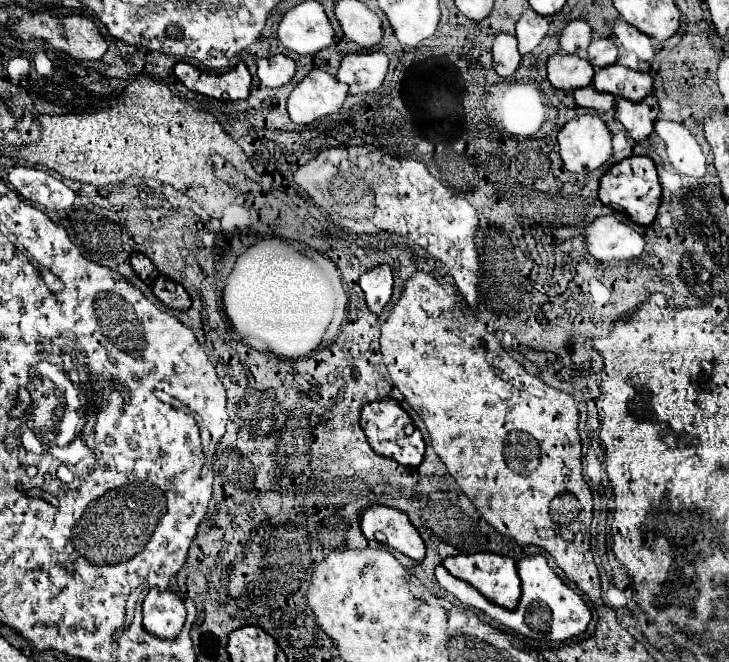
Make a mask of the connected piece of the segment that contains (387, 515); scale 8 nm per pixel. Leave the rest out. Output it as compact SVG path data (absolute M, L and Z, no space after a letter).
M373 505L363 511L361 517L361 531L363 535L373 541L375 533L381 531L387 537L387 545L401 551L403 555L421 561L425 557L425 543L419 531L411 525L409 517L397 509Z

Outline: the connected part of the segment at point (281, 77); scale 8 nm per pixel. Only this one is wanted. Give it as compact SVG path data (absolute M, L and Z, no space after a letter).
M271 55L257 61L257 75L265 87L283 87L295 77L297 65L287 55Z

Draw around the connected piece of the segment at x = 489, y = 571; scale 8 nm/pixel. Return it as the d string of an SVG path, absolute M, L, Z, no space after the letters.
M475 553L475 555L455 555L455 557L447 557L443 561L443 567L455 575L457 579L469 583L471 587L475 587L487 601L505 607L505 609L515 609L521 597L521 579L517 573L517 565L511 557L503 557L503 555L495 555L495 553Z

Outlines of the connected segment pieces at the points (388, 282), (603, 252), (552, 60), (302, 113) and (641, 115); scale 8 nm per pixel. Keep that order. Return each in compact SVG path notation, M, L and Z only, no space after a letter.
M381 265L375 267L367 273L361 275L359 285L365 293L365 301L371 313L381 315L385 305L391 301L393 295L393 277L391 277L391 267L389 265Z
M597 217L585 229L587 249L601 261L637 259L645 249L645 239L617 217Z
M557 53L547 59L547 77L553 87L575 91L579 87L591 85L595 75L595 67L579 55L565 55Z
M313 69L289 95L287 111L289 111L289 117L291 117L293 123L313 123L319 117L337 113L347 95L349 95L349 91L347 91L345 83L339 83L333 75L329 75L323 69Z
M647 95L641 103L631 103L627 99L619 99L615 103L615 119L623 123L629 131L631 139L645 141L655 127L655 119L659 115L659 103L655 95Z

